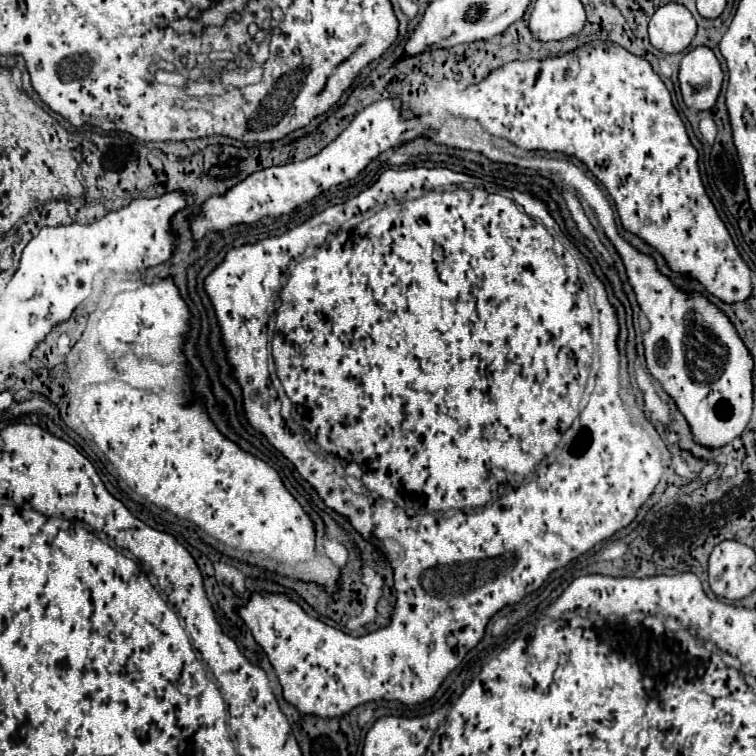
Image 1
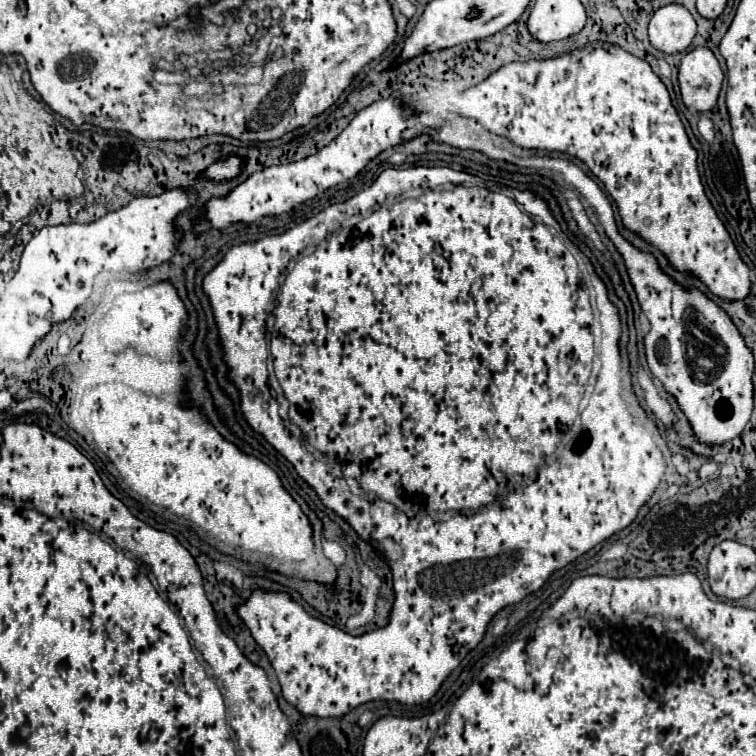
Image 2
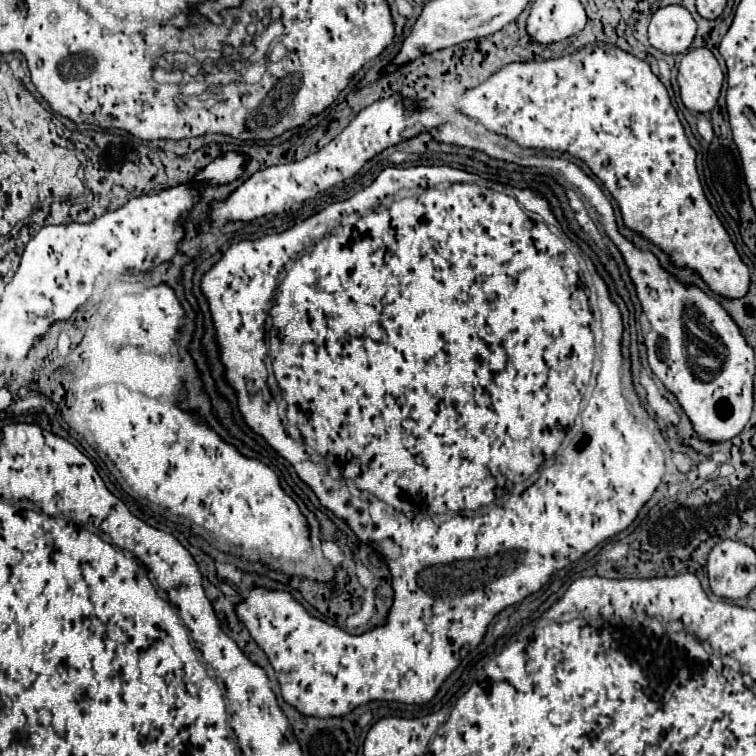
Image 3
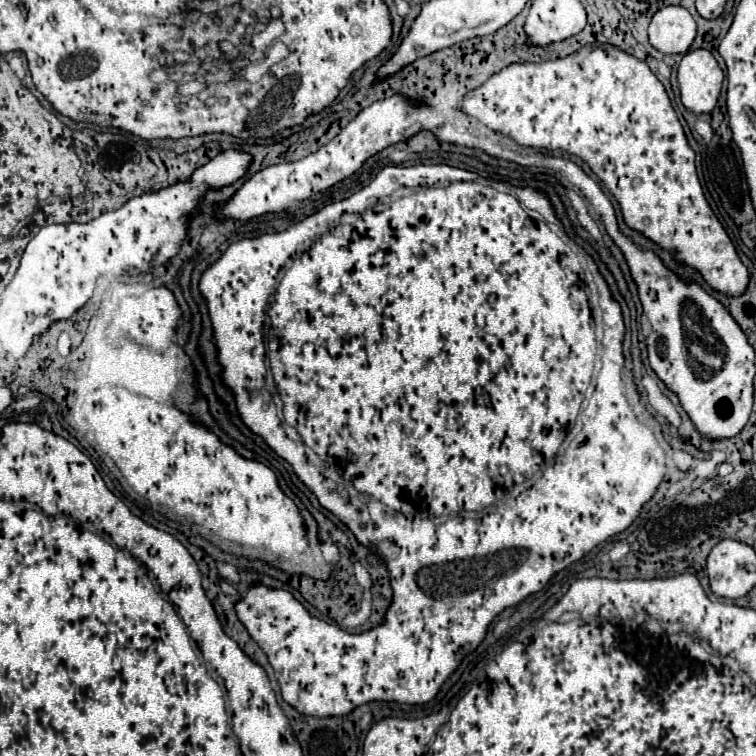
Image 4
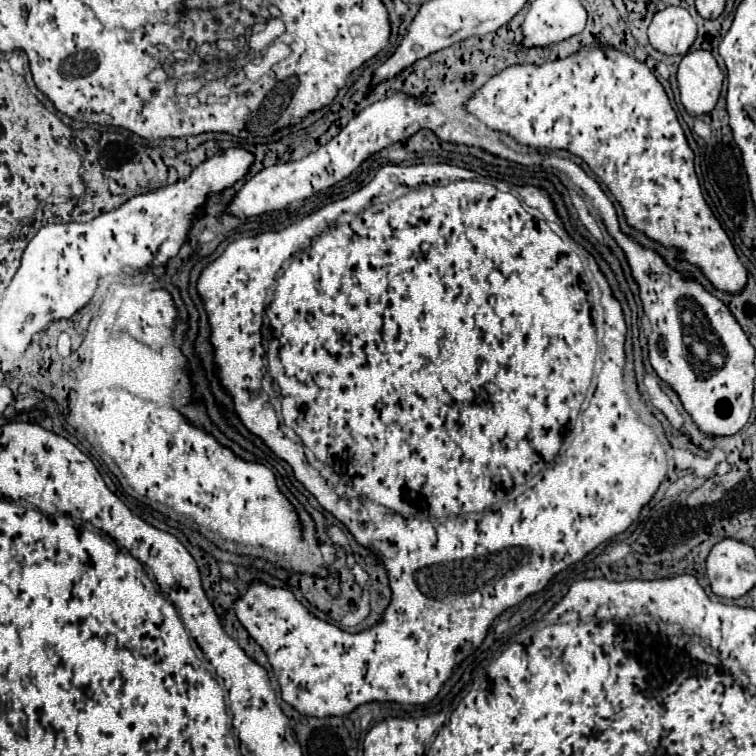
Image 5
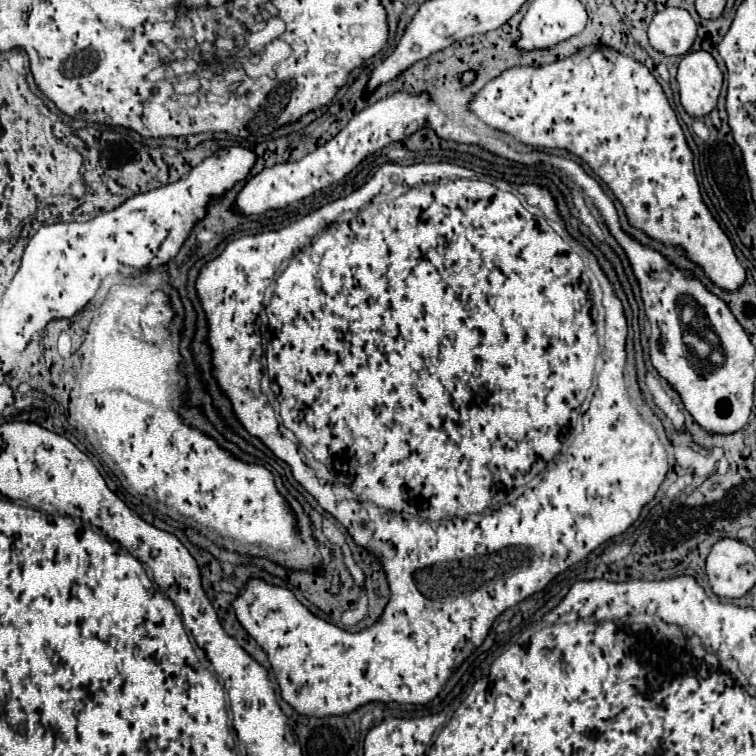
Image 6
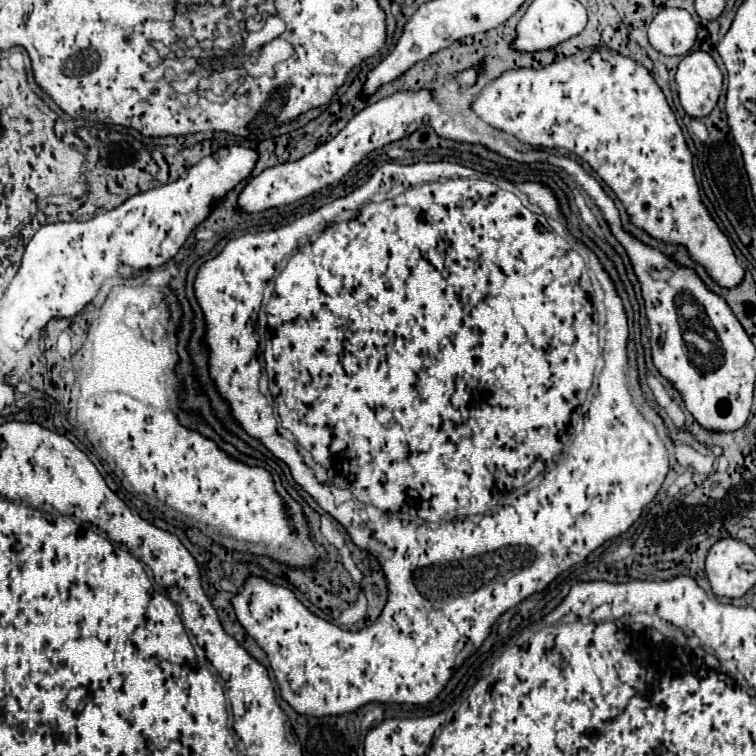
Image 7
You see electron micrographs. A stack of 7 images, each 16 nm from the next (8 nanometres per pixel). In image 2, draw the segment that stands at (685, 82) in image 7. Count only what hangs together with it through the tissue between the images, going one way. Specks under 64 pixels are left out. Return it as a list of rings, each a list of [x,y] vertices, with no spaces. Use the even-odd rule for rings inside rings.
[[[694,48],[690,50],[682,62],[678,72],[682,100],[690,110],[706,112],[716,106],[716,98],[722,88],[722,68],[712,54],[710,48]]]

